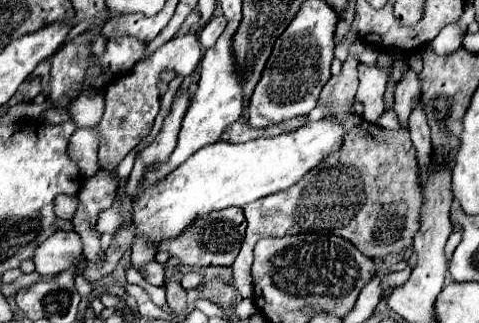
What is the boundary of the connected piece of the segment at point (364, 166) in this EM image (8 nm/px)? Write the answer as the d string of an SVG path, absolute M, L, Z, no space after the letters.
M349 56L343 62L343 70L337 76L331 76L329 82L323 86L317 106L325 106L329 112L327 116L333 116L341 120L347 128L347 134L343 138L341 150L323 158L315 170L309 170L291 190L283 190L279 194L271 194L267 198L259 198L251 202L251 206L245 206L247 216L247 234L241 246L239 256L233 262L233 285L238 294L244 299L253 296L253 280L251 276L251 252L255 248L255 242L265 236L289 236L289 234L303 234L303 232L329 232L335 236L341 236L349 242L353 242L367 258L385 258L391 252L405 252L405 248L413 242L415 232L419 230L419 208L423 204L421 194L421 182L417 180L417 158L415 148L411 146L411 138L403 130L385 130L377 124L365 122L359 114L351 110L355 90L357 90L357 66L359 62Z

